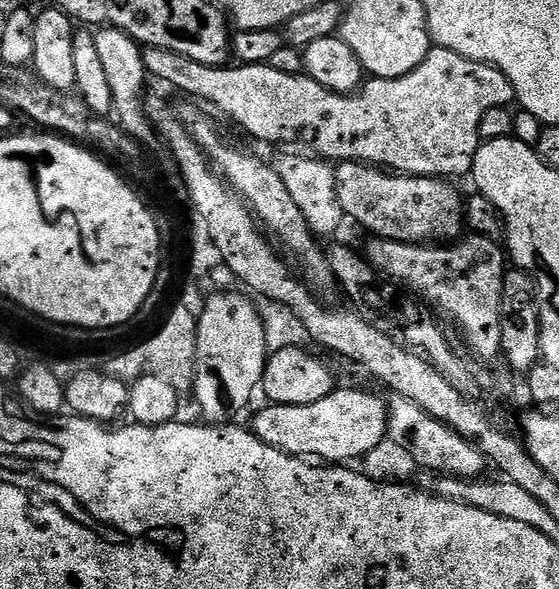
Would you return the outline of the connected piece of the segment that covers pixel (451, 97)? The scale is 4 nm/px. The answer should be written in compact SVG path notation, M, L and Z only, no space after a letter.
M150 47L143 49L143 57L144 69L153 81L161 80L162 83L185 92L188 98L201 96L202 99L209 100L256 140L265 140L268 144L312 144L311 151L321 160L359 160L361 164L370 164L374 168L406 176L467 177L482 143L482 114L486 114L486 110L508 108L514 100L511 82L494 64L479 64L437 47L433 47L428 57L417 68L410 70L410 74L389 80L365 79L354 94L326 90L326 86L314 82L306 74L278 74L278 70L267 64L211 68L182 54L174 54L174 50Z

